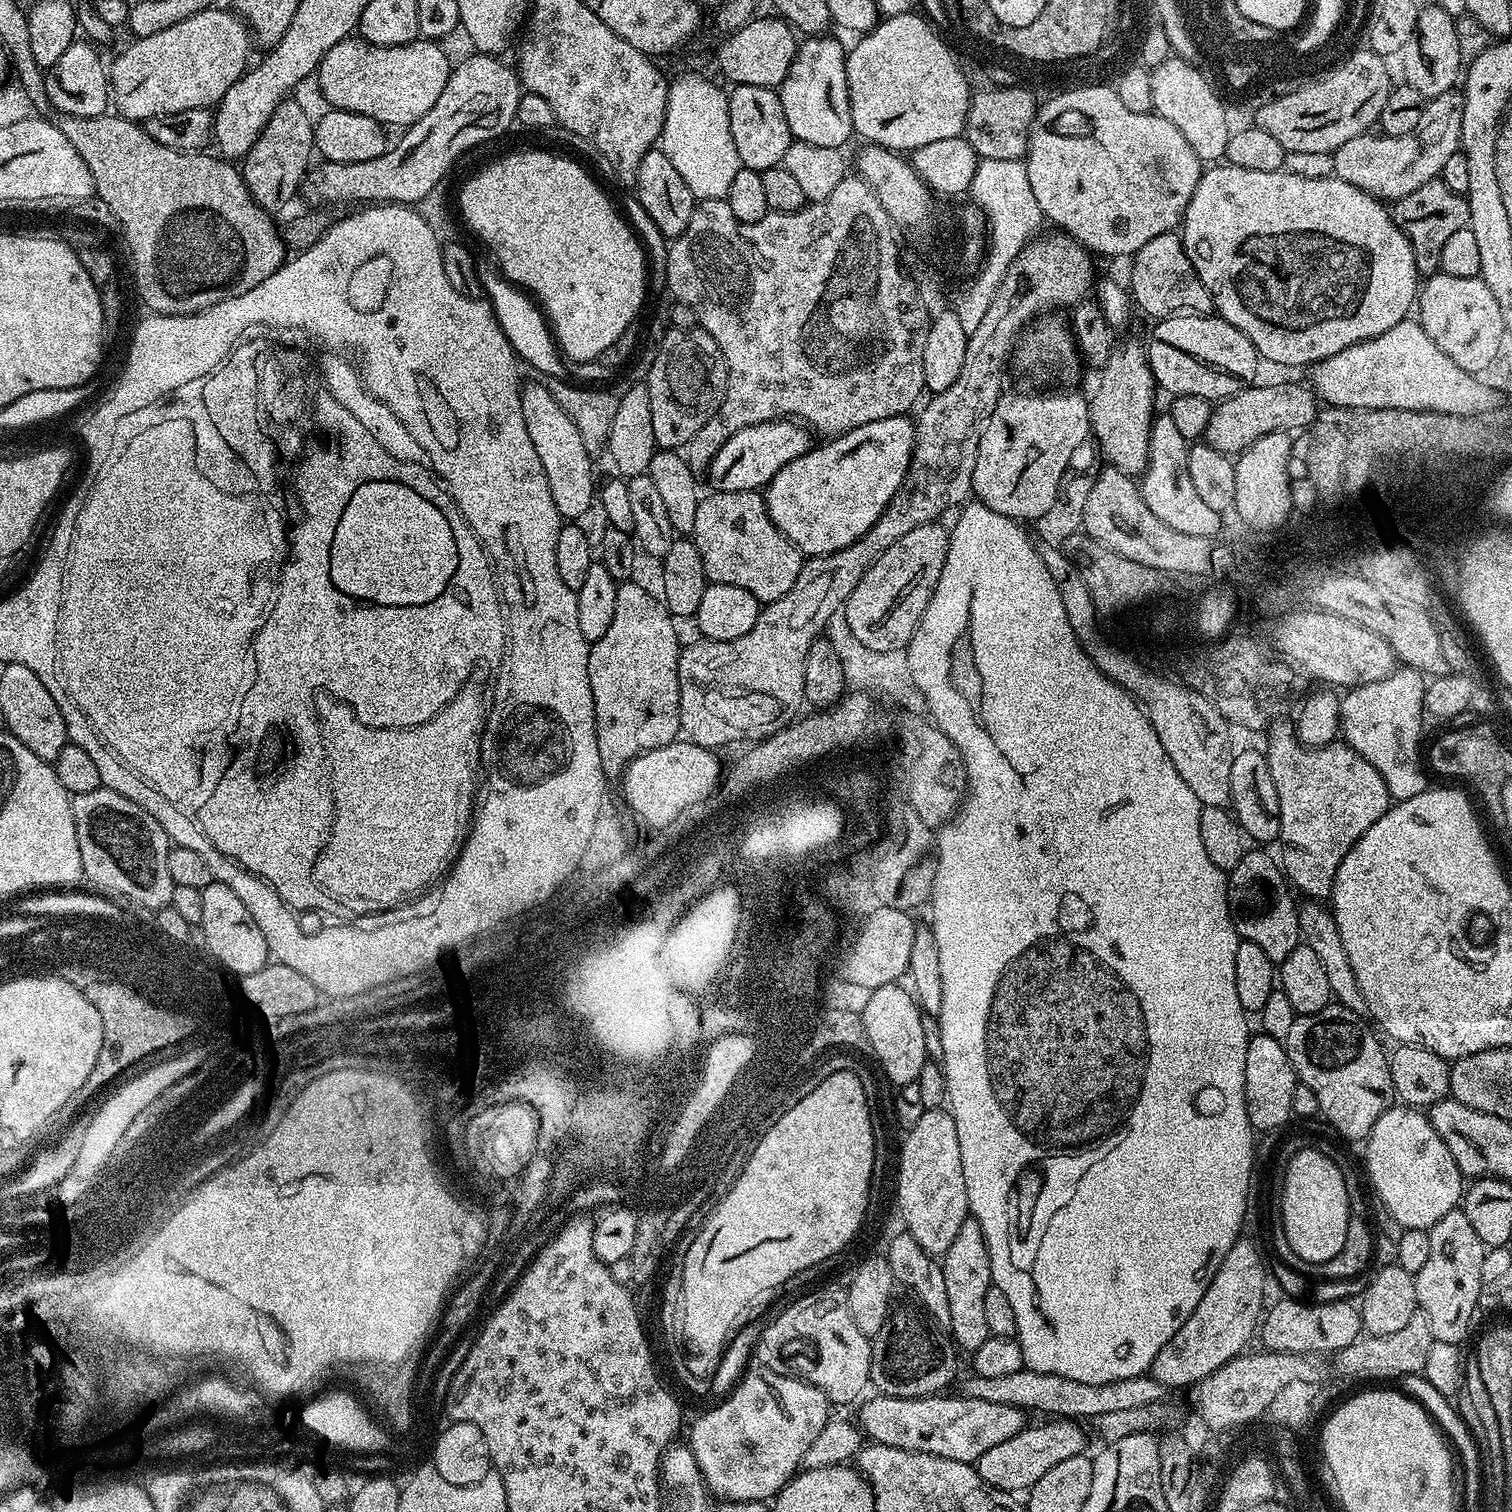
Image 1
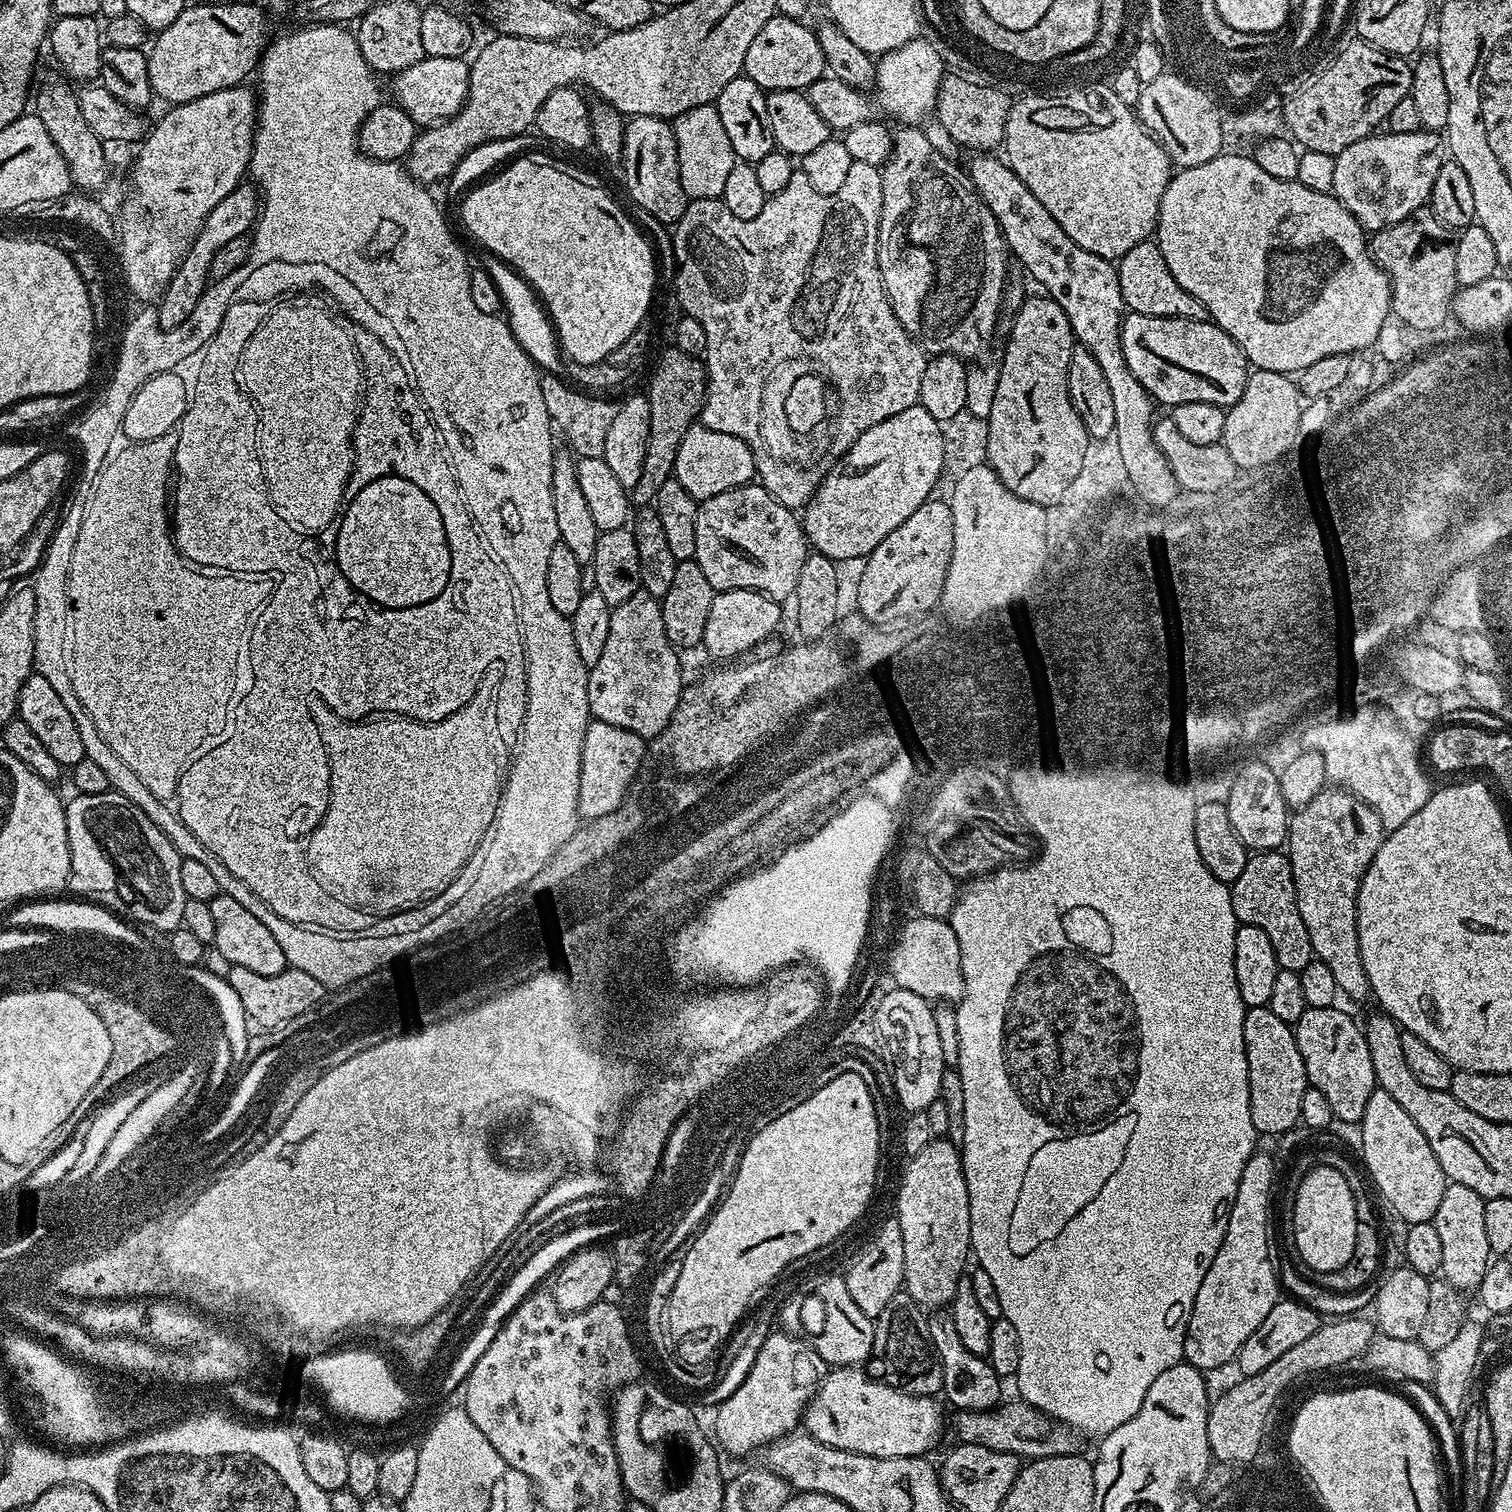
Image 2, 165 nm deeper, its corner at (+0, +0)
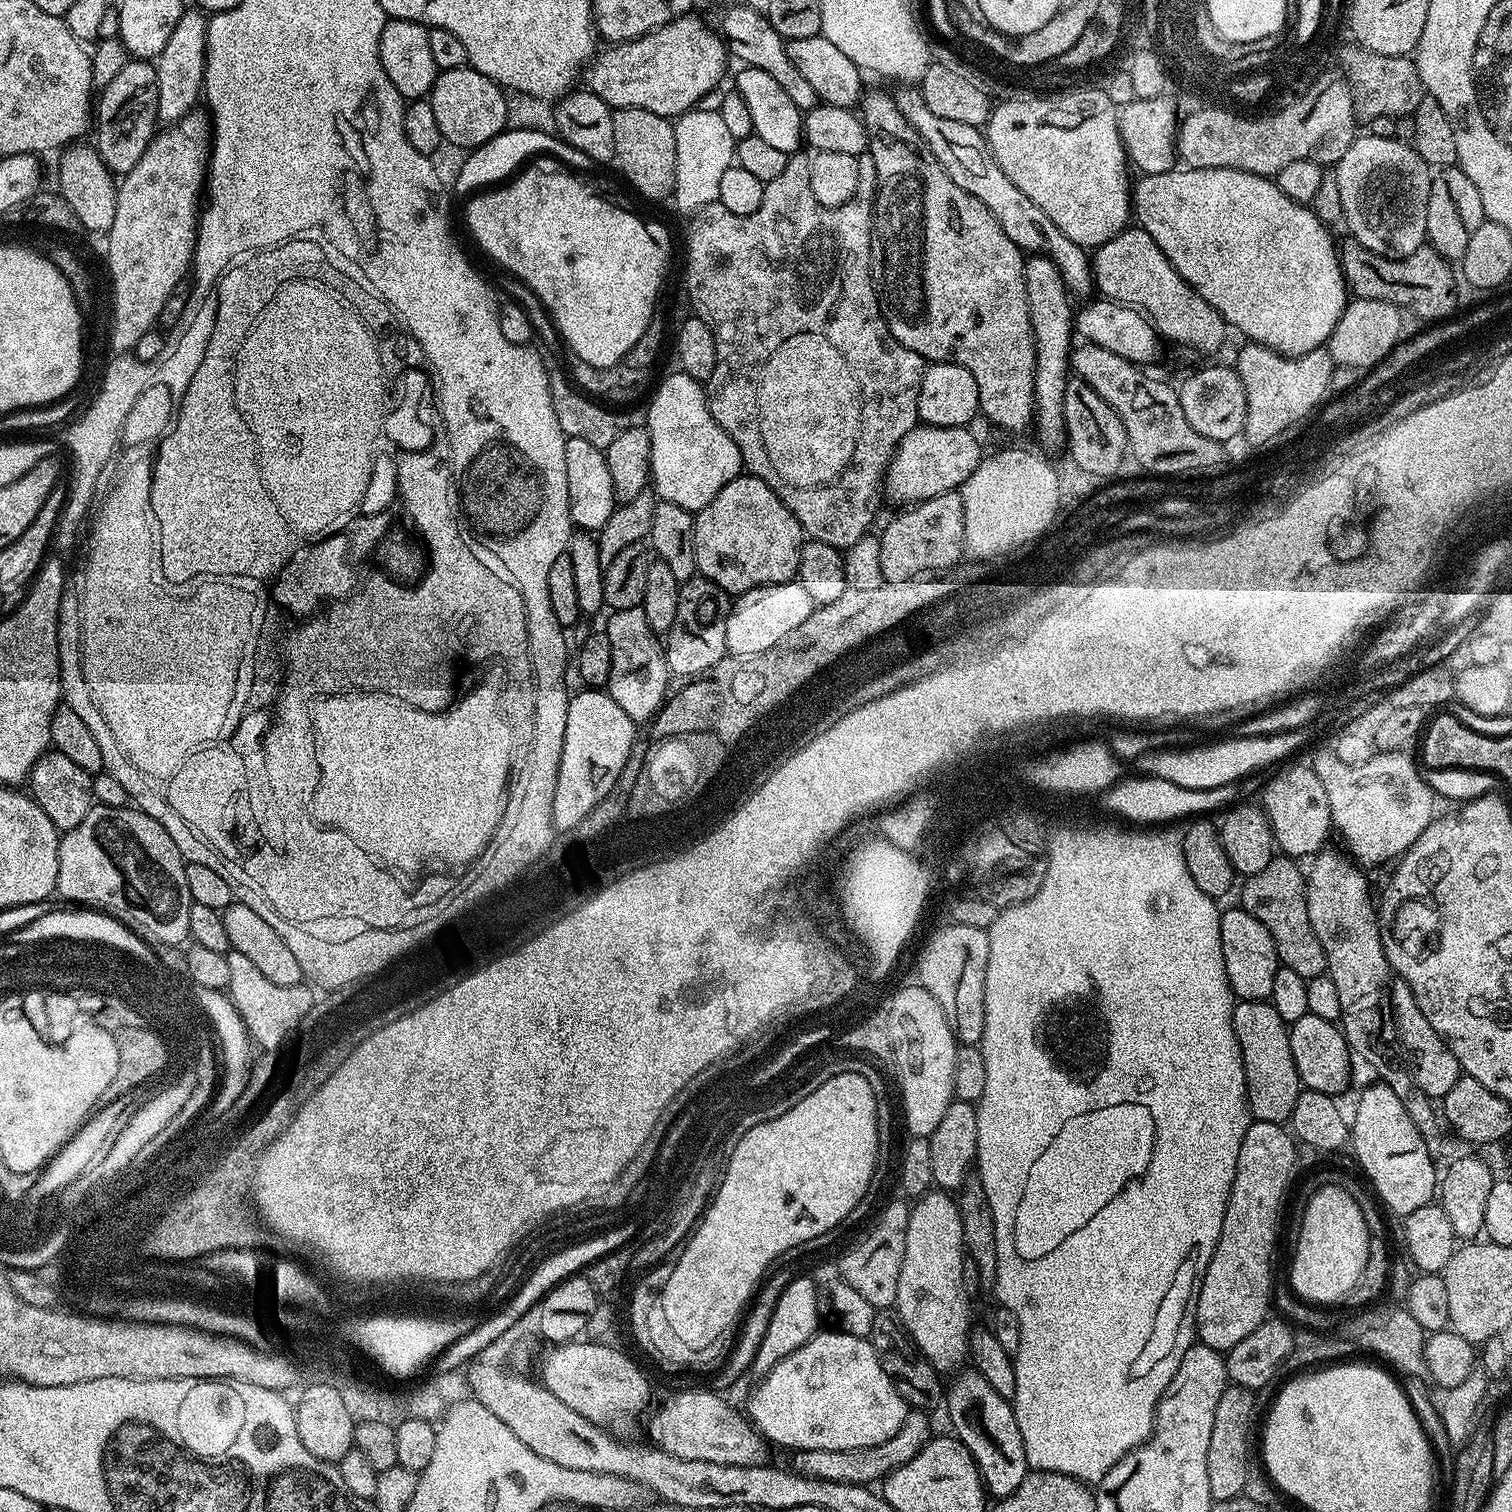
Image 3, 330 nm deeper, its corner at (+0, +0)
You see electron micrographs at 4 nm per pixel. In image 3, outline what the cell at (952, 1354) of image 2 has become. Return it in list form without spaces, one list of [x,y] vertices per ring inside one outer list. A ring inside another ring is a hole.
[[[969,1369],[957,1373],[953,1377],[954,1382],[949,1383],[946,1392],[948,1416],[954,1426],[952,1430],[956,1438],[963,1442],[975,1458],[987,1493],[995,1499],[1004,1499],[1022,1484],[1030,1471],[1022,1434],[1018,1431],[1011,1403],[1002,1398],[977,1369]]]

